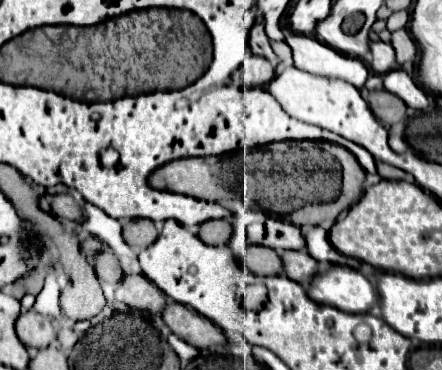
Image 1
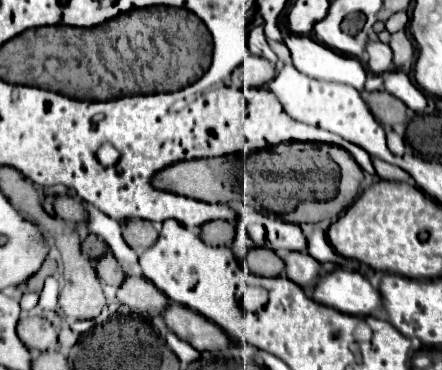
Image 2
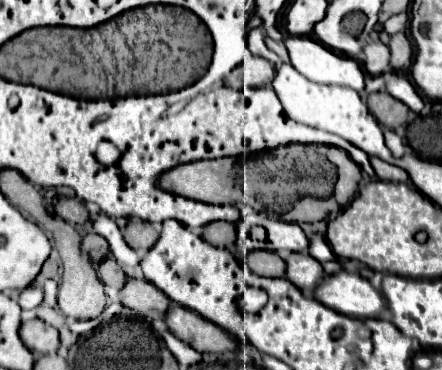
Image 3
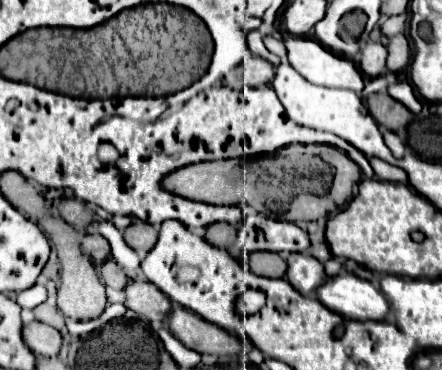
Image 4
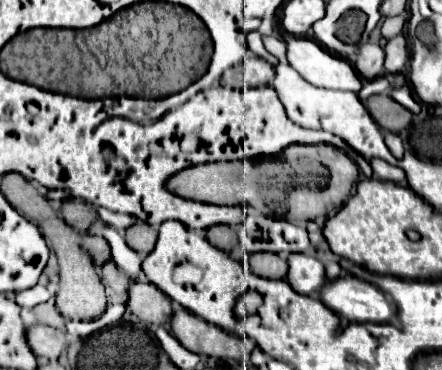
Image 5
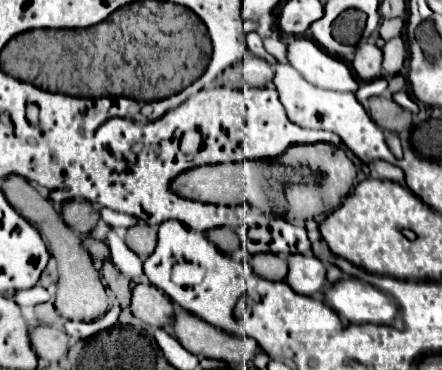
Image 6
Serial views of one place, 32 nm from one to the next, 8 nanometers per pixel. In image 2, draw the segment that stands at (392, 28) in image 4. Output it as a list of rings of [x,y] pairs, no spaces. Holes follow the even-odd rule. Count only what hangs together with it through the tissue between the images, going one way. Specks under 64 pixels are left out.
[[[396,12],[386,20],[386,30],[392,34],[392,32],[398,32],[398,30],[404,30],[406,24],[408,24],[408,14],[406,12]]]

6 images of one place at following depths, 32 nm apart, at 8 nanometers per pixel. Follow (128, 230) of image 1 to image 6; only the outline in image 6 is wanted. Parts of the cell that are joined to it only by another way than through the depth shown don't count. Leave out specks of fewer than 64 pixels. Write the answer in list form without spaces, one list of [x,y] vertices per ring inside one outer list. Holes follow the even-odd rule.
[[[138,222],[136,226],[128,228],[126,244],[140,258],[148,258],[154,252],[154,248],[156,248],[156,230],[152,226],[144,224],[144,222]]]

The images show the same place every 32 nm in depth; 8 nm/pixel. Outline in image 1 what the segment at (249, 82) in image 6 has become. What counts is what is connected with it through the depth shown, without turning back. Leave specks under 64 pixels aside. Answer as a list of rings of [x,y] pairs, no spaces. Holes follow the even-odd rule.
[[[254,54],[246,60],[246,64],[242,64],[242,72],[244,72],[244,82],[252,86],[264,86],[274,78],[272,64],[266,58]]]

